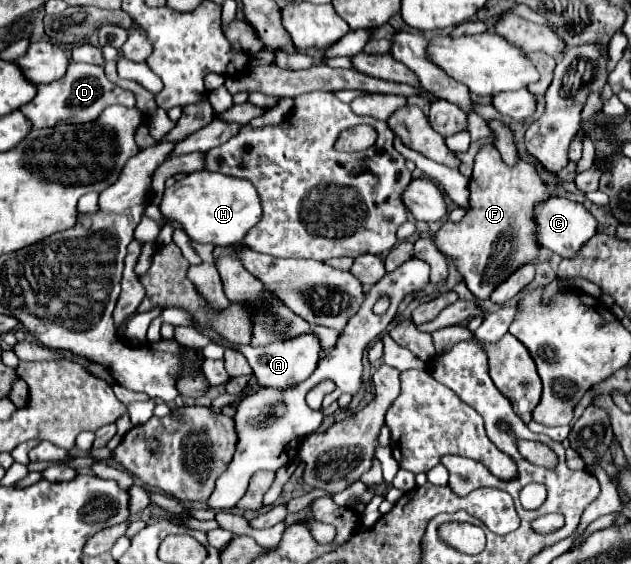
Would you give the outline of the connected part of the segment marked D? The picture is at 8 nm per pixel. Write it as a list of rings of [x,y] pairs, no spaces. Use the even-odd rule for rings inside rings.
[[[71,63],[63,79],[55,83],[39,85],[37,97],[31,103],[23,105],[21,111],[31,119],[33,129],[45,129],[45,127],[55,127],[57,123],[71,121],[71,119],[75,119],[77,123],[95,121],[107,105],[115,105],[115,103],[121,103],[125,107],[135,107],[135,95],[107,81],[103,67],[91,65],[91,63]]]

